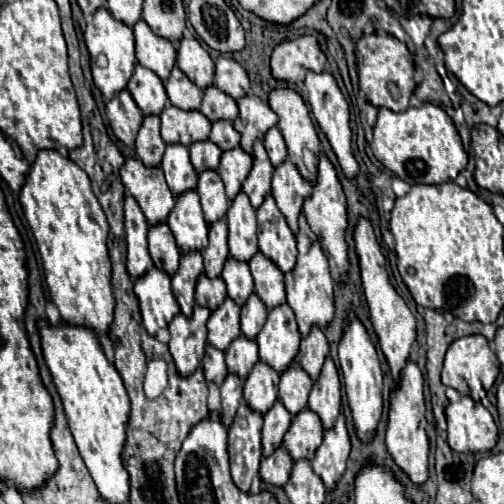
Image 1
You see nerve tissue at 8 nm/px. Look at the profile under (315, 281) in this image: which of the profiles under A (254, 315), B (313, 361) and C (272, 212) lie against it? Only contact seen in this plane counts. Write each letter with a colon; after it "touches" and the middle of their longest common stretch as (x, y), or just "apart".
A: apart
B: touches (311, 330)
C: touches (296, 256)

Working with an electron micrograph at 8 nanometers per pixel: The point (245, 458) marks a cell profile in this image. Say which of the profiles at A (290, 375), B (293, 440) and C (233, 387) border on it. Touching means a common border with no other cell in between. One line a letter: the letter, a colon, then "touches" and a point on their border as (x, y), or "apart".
A: apart
B: apart
C: touches (235, 414)

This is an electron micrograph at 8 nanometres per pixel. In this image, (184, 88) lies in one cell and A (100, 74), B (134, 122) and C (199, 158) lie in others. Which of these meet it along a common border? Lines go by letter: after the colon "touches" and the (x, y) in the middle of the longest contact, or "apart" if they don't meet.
A: apart
B: apart
C: apart

